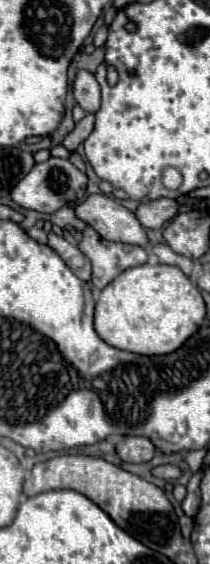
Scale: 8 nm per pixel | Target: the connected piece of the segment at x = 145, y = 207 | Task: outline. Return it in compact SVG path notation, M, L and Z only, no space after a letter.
M157 198L147 204L139 204L139 208L135 210L135 216L145 228L159 230L159 228L163 228L165 222L169 222L177 214L177 208L179 208L179 204L175 200Z

